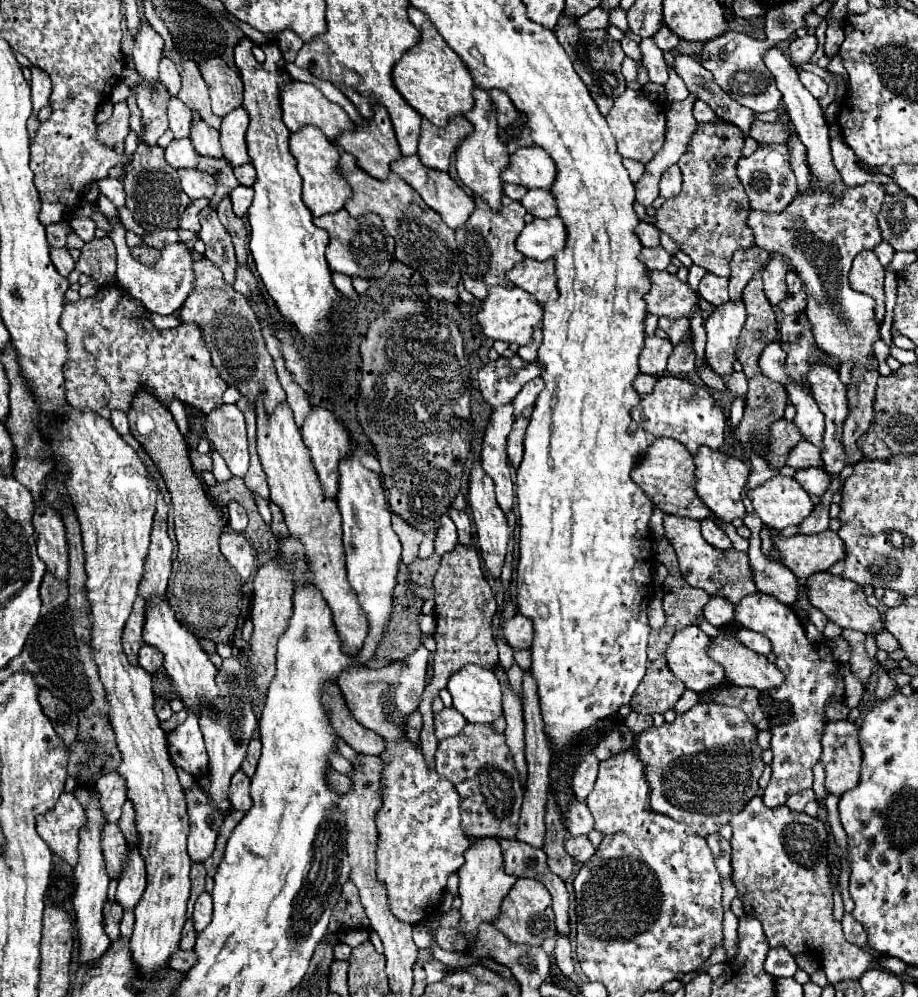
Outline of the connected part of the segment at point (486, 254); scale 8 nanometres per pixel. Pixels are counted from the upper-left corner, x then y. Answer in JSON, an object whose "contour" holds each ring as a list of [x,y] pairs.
{"contour":[[[503,194],[501,198],[501,210],[493,212],[487,202],[481,198],[475,198],[475,210],[471,212],[471,218],[467,220],[467,226],[461,226],[455,230],[457,238],[457,250],[459,250],[459,270],[463,276],[463,284],[467,292],[471,292],[477,300],[485,300],[487,290],[491,286],[507,286],[513,284],[505,278],[507,270],[511,270],[517,262],[521,262],[525,256],[515,248],[515,238],[525,226],[525,214],[527,210],[521,206],[521,202],[515,202]]]}

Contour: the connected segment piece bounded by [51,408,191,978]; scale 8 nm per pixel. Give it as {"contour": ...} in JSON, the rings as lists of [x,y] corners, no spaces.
{"contour":[[[71,408],[71,414],[67,420],[55,424],[51,428],[51,448],[55,456],[63,458],[63,466],[69,474],[69,480],[65,482],[77,510],[77,518],[81,524],[81,536],[83,536],[83,550],[85,550],[85,572],[87,572],[87,600],[91,606],[91,650],[93,650],[93,662],[97,664],[99,680],[103,682],[103,688],[107,692],[107,704],[109,704],[109,716],[111,726],[115,730],[115,742],[121,752],[121,764],[117,768],[119,776],[125,780],[127,788],[127,800],[133,802],[135,808],[135,828],[139,834],[139,852],[145,858],[147,866],[147,888],[143,898],[139,900],[139,906],[135,906],[135,926],[131,936],[131,950],[133,960],[141,968],[145,978],[151,978],[157,970],[167,968],[167,960],[173,952],[179,950],[179,938],[183,924],[187,920],[187,900],[189,900],[189,870],[191,860],[187,854],[187,832],[189,832],[189,814],[185,806],[185,792],[179,784],[177,772],[171,764],[169,752],[167,752],[167,740],[165,732],[159,726],[159,720],[153,710],[153,688],[151,688],[151,674],[147,674],[141,666],[133,666],[127,662],[127,656],[121,646],[121,632],[125,626],[125,620],[129,618],[133,600],[137,596],[137,586],[143,576],[143,564],[149,548],[149,534],[155,514],[155,500],[157,500],[157,488],[151,484],[149,474],[141,458],[135,454],[135,450],[125,444],[125,440],[111,428],[109,420],[99,418],[93,412],[79,412]]]}

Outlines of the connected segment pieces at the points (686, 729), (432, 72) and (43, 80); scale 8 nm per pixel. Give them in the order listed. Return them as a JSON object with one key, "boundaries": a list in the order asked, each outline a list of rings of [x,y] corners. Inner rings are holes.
{"boundaries":[[[[695,704],[689,712],[675,718],[673,724],[651,728],[637,738],[637,756],[645,766],[649,782],[649,804],[655,812],[667,814],[677,822],[687,824],[693,832],[707,836],[727,824],[733,814],[757,794],[757,780],[763,772],[761,746],[757,744],[757,728],[747,720],[745,712],[733,706]]],[[[409,6],[407,14],[411,24],[415,24],[421,32],[421,40],[417,46],[407,50],[403,58],[393,66],[393,84],[405,98],[405,102],[413,106],[423,118],[427,118],[435,126],[445,126],[453,114],[467,114],[473,108],[473,78],[463,60],[447,46],[443,36],[435,30],[431,20],[421,10]]],[[[29,66],[31,70],[31,102],[33,102],[33,112],[39,112],[47,102],[49,102],[49,92],[51,92],[51,82],[45,70]]]]}

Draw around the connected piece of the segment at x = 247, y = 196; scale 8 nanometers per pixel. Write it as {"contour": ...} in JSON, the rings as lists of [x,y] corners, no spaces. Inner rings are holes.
{"contour":[[[237,186],[233,192],[231,192],[231,200],[233,200],[233,212],[239,216],[239,218],[245,218],[247,216],[247,210],[253,202],[253,188],[247,188],[247,186]]]}

